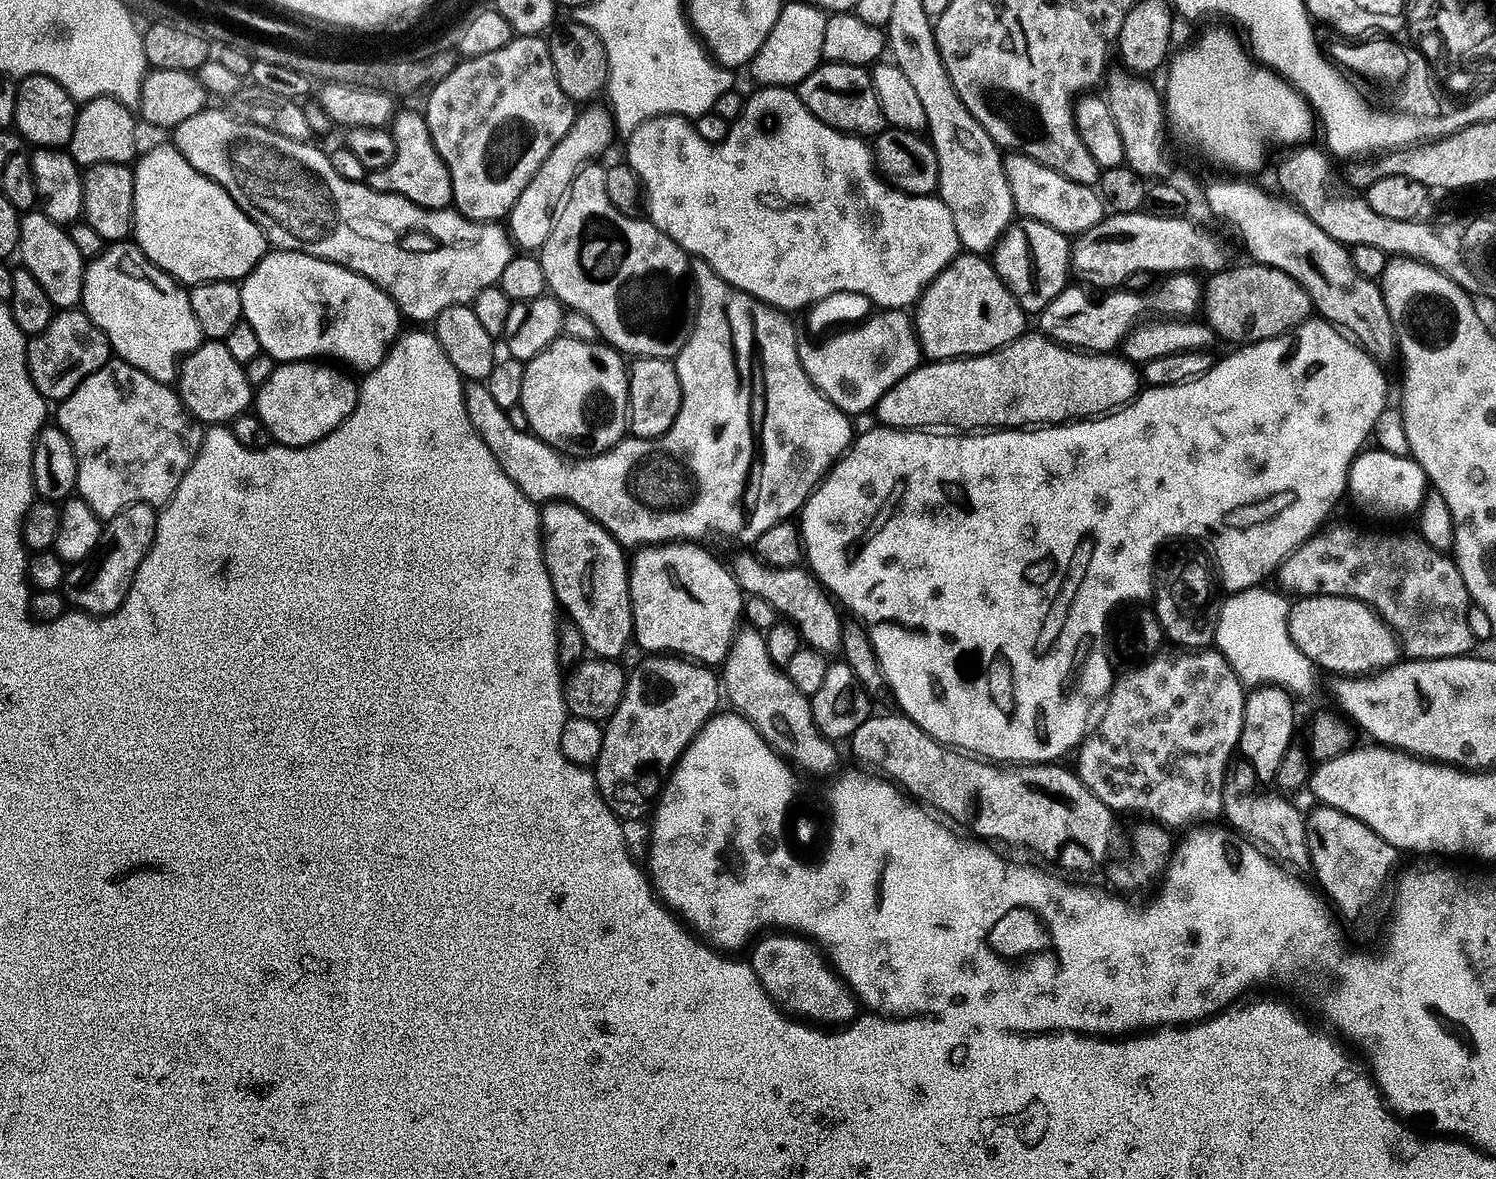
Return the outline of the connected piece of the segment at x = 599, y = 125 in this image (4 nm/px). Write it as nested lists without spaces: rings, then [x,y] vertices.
[[[611,111],[584,112],[576,117],[570,134],[546,158],[542,170],[526,186],[522,198],[514,206],[514,210],[506,218],[508,235],[511,236],[513,245],[528,254],[539,253],[544,243],[550,238],[552,227],[556,224],[558,209],[563,205],[572,183],[587,164],[599,161],[600,155],[612,144],[612,139],[617,139],[616,121],[612,119]]]

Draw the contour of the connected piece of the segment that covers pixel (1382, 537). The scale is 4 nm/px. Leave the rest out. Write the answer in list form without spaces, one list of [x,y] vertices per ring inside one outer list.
[[[1370,530],[1370,538],[1366,540],[1368,548],[1370,548],[1370,572],[1374,574],[1372,578],[1372,584],[1376,588],[1380,588],[1384,584],[1384,590],[1372,590],[1372,601],[1369,604],[1370,607],[1376,609],[1385,620],[1392,626],[1393,632],[1396,633],[1401,645],[1402,652],[1405,657],[1414,660],[1445,660],[1446,658],[1454,658],[1455,656],[1466,656],[1473,651],[1474,646],[1477,647],[1478,641],[1474,634],[1471,632],[1470,622],[1468,621],[1468,615],[1474,609],[1474,601],[1468,594],[1468,587],[1466,582],[1462,578],[1460,573],[1460,567],[1456,565],[1455,559],[1451,555],[1434,550],[1434,546],[1430,546],[1419,534],[1413,534],[1411,536],[1408,532],[1380,532],[1380,530]]]

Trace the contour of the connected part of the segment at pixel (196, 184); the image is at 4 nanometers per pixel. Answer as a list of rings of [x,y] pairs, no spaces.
[[[175,146],[152,148],[143,156],[144,153],[134,168],[134,242],[144,251],[144,257],[184,286],[209,284],[212,280],[244,281],[270,251],[264,231],[238,207],[226,190],[222,190],[222,186],[194,170]]]

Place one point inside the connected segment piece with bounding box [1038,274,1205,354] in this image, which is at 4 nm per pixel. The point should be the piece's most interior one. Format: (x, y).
(1100, 326)

